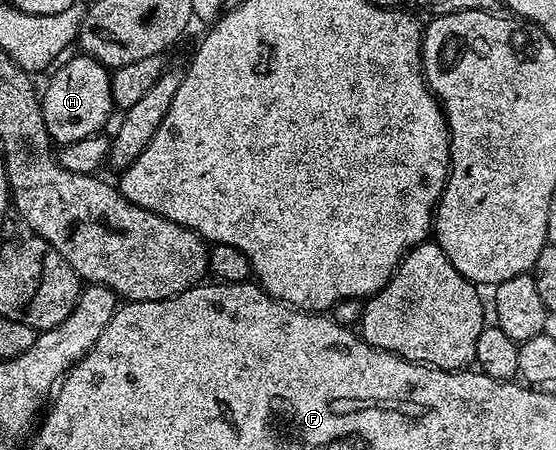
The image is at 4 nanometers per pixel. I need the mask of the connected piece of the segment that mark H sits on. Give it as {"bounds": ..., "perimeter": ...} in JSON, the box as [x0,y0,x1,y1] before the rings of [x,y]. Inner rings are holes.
{"bounds":[40,56,115,146],"perimeter":[[[76,56],[66,65],[58,64],[52,70],[53,78],[40,94],[41,110],[47,123],[47,131],[58,146],[98,136],[104,130],[101,128],[108,123],[109,116],[115,113],[110,70],[91,56]]]}

